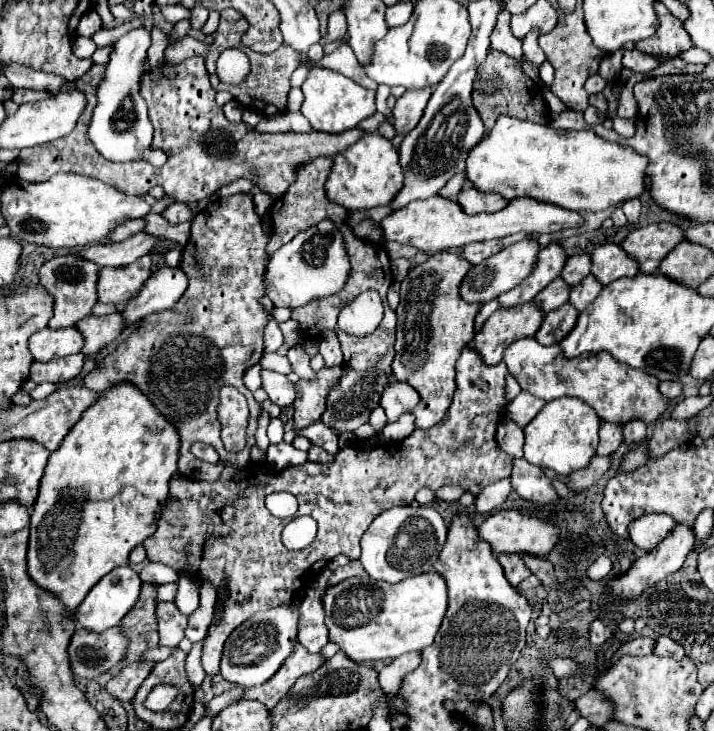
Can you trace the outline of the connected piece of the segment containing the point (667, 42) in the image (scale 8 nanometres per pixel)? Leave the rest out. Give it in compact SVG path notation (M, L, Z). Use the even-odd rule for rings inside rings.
M661 1L655 3L655 11L659 15L659 29L655 37L647 41L637 41L635 49L661 59L673 59L679 53L691 49L693 43L689 39L689 33L683 29L683 23L677 17L673 17Z

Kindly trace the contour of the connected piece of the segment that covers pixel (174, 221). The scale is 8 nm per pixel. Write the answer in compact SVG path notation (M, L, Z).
M173 203L171 207L167 207L161 217L165 221L169 221L171 225L179 225L179 223L185 223L185 221L191 221L191 213L189 209L183 205L183 203Z

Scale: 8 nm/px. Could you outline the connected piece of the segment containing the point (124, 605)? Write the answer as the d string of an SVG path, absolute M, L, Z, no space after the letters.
M123 565L113 569L111 573L107 573L89 593L87 597L79 603L79 607L75 609L75 613L71 615L75 623L79 623L83 629L87 631L95 631L95 633L103 633L105 629L111 629L115 625L119 625L119 621L131 611L131 607L137 603L141 591L141 579L139 573L135 573L131 567Z

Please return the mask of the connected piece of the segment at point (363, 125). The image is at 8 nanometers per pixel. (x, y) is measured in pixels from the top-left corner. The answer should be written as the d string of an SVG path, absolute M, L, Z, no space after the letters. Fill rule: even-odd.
M376 111L371 117L363 120L358 127L366 132L374 132L379 125L386 120L386 117Z

